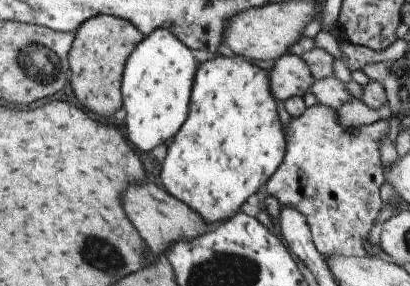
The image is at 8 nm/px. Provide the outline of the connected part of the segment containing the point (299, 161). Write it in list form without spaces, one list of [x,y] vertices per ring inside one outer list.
[[[317,104],[306,108],[300,117],[291,119],[289,126],[284,129],[286,153],[283,162],[275,171],[275,174],[267,181],[267,184],[263,187],[263,189],[257,193],[259,202],[263,202],[267,197],[275,197],[275,199],[279,201],[279,204],[281,204],[281,207],[292,208],[299,214],[302,214],[304,219],[307,221],[308,227],[310,228],[315,248],[326,258],[331,258],[332,256],[344,256],[345,258],[351,258],[352,256],[367,256],[366,250],[363,246],[363,241],[369,241],[369,231],[371,231],[371,228],[374,226],[376,218],[382,209],[383,200],[380,197],[380,188],[384,185],[385,178],[380,159],[380,150],[378,148],[382,137],[387,136],[389,124],[389,120],[380,120],[369,126],[343,128],[342,126],[339,126],[339,123],[336,121],[336,110],[333,110],[331,107]]]

